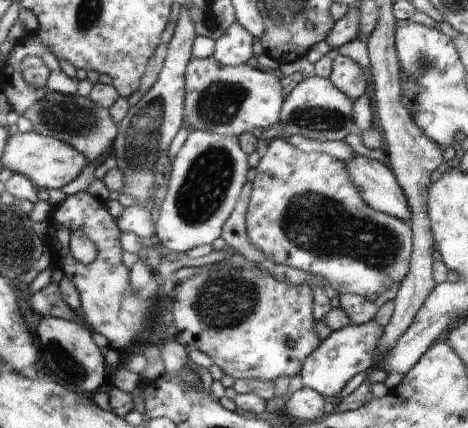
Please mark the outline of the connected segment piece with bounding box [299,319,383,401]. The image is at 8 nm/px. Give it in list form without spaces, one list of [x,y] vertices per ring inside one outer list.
[[[374,319],[366,324],[350,323],[344,328],[331,332],[303,363],[303,370],[300,370],[299,375],[304,387],[335,401],[338,392],[346,386],[348,380],[374,366],[372,358],[375,357],[376,344],[382,336],[383,330]]]

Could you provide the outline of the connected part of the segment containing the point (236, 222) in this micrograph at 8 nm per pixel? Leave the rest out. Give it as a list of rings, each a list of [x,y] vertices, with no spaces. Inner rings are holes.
[[[250,188],[244,190],[243,198],[236,203],[234,212],[227,218],[226,224],[223,226],[222,242],[227,246],[232,246],[234,251],[244,256],[247,262],[252,263],[263,262],[268,260],[268,254],[260,252],[250,240],[248,240],[246,230],[246,211],[249,201]]]

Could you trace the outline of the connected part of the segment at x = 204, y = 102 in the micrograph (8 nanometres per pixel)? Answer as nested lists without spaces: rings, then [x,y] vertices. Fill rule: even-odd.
[[[214,56],[191,58],[184,72],[185,97],[183,100],[183,122],[188,130],[215,132],[220,136],[239,139],[242,132],[252,128],[270,128],[282,117],[284,88],[274,74],[250,67],[224,66]]]

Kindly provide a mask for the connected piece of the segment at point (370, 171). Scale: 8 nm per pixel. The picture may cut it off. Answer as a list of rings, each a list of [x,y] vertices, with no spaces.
[[[356,153],[352,154],[352,158],[344,160],[344,166],[348,170],[348,176],[352,179],[352,184],[354,184],[356,190],[359,190],[359,193],[363,195],[363,198],[370,206],[374,207],[376,211],[396,216],[396,218],[410,223],[407,195],[404,194],[403,187],[399,185],[399,181],[391,168],[388,168],[377,159],[370,160]]]

